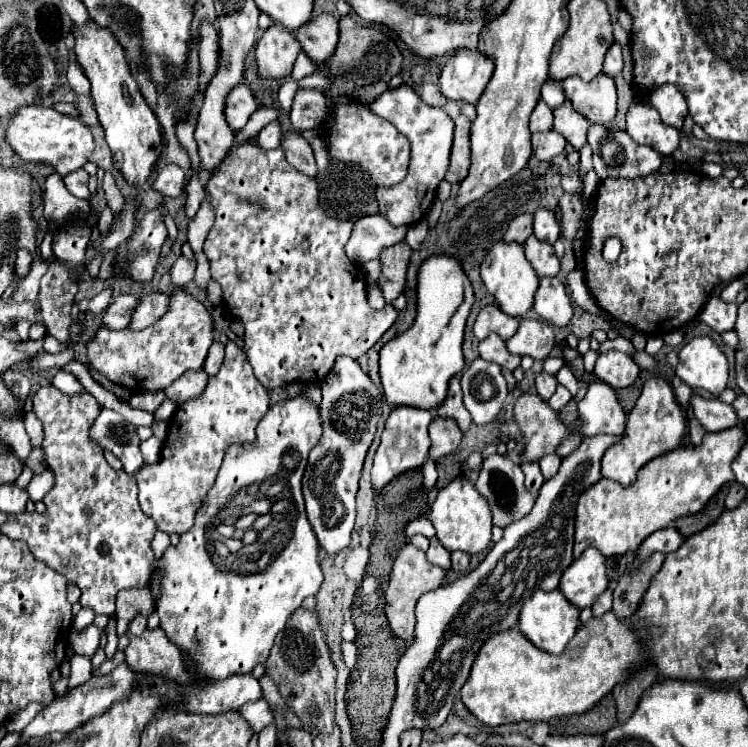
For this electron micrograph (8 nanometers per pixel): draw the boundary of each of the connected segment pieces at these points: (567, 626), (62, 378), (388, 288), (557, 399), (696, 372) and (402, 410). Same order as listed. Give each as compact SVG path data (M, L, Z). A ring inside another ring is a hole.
M559 589L555 591L535 591L535 595L521 607L519 613L519 631L539 649L559 655L567 643L573 639L579 627L579 609L571 607Z
M59 371L53 379L53 385L61 391L67 391L67 393L75 393L75 391L83 391L81 383L77 381L77 377L73 377L71 373L65 373L65 371Z
M405 241L385 247L379 255L381 277L377 279L375 285L381 289L387 303L395 301L403 293L409 257L411 257L411 247Z
M559 385L557 387L557 391L553 393L553 397L547 401L549 403L549 407L553 407L555 411L559 411L567 401L571 399L571 393L567 391L567 387L563 387L563 385Z
M693 337L679 351L675 373L691 387L719 395L727 387L729 365L711 337Z
M393 407L391 415L385 421L381 445L375 453L375 461L373 461L373 469L371 469L371 481L373 481L375 491L381 491L391 479L405 473L407 469L415 469L425 463L427 451L429 451L427 427L429 427L431 419L433 419L433 413L419 409L419 407L415 407L415 409L413 407Z

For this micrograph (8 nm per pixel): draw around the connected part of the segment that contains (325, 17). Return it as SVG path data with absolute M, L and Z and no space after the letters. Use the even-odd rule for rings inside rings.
M323 11L315 17L311 17L311 23L305 23L295 31L297 41L301 43L303 51L315 61L323 63L331 57L331 51L335 51L335 43L339 41L339 27L337 19Z

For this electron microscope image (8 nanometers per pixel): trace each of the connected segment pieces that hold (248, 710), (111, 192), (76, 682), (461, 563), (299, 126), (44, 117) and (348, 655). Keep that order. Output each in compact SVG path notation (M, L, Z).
M259 699L255 703L245 703L241 709L239 709L239 715L243 719L247 719L247 723L253 727L253 731L261 731L263 727L267 727L269 723L273 723L273 713L269 709L269 703L265 699Z
M107 171L107 173L105 173L103 189L105 189L107 201L109 201L109 207L113 209L113 213L115 213L115 211L119 211L119 207L123 207L125 199L123 199L123 195L121 195L121 191L119 191L119 187L117 187L117 181L115 181L115 177L111 175L111 171Z
M73 655L71 659L71 677L69 677L69 685L67 689L75 689L81 687L87 679L91 679L91 659L83 657L83 655Z
M453 551L451 553L451 561L453 561L453 571L455 573L463 573L469 567L469 555L463 551Z
M299 89L293 99L293 107L289 111L291 125L297 131L317 127L327 113L325 95L317 89Z
M23 105L19 107L5 127L5 141L23 161L47 161L55 171L65 177L67 173L83 167L95 149L93 135L81 117L67 117L57 113L53 107Z
M343 641L343 643L341 643L341 657L343 657L345 665L347 665L349 669L353 669L353 665L355 665L355 645Z

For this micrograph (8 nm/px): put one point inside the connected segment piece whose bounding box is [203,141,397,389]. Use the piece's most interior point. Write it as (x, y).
(279, 258)

